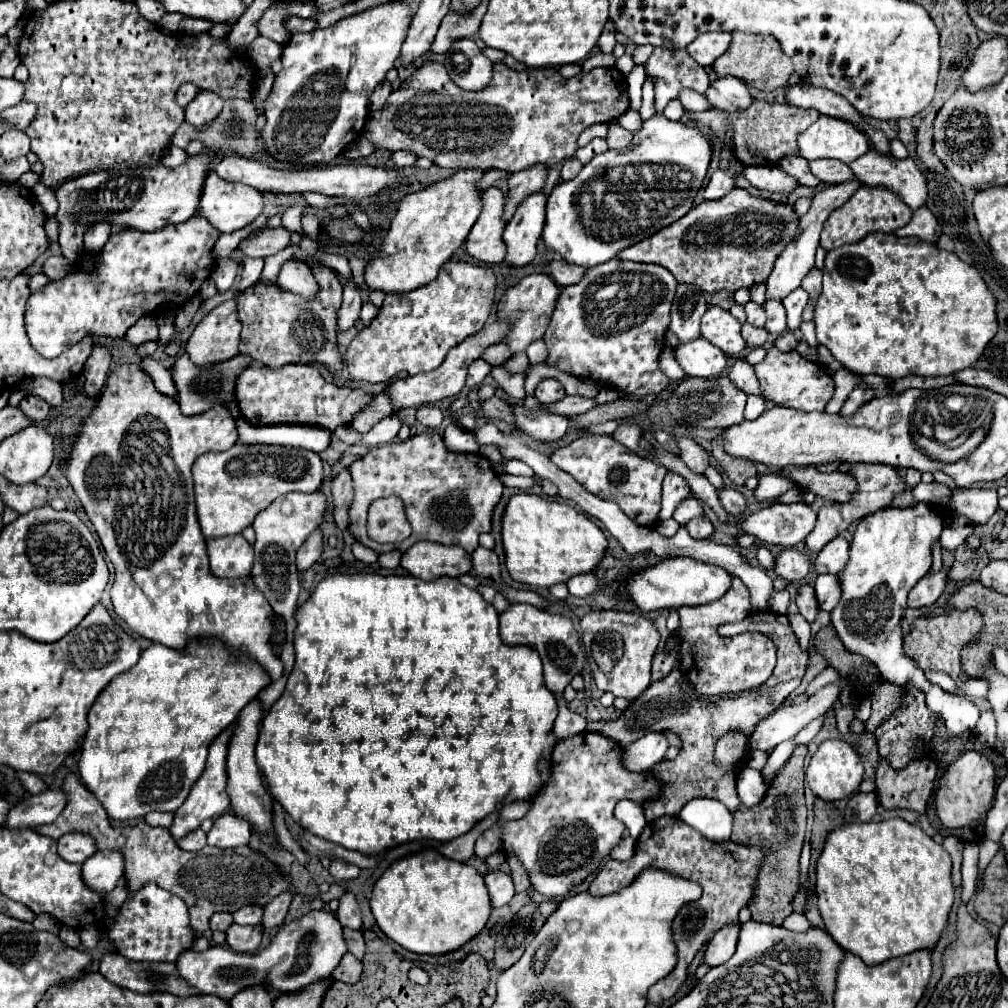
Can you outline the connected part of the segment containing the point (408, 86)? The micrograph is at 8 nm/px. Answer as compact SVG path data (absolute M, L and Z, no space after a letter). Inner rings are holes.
M427 62L387 98L379 112L369 114L363 134L373 144L377 144L377 148L415 152L417 156L429 158L441 168L497 168L513 174L535 164L549 168L557 166L559 162L573 156L577 150L577 138L585 128L597 122L615 122L627 110L627 82L617 68L593 68L591 72L581 72L569 80L563 78L555 68L535 68L531 82L531 70L515 72L509 70L503 62L497 62L491 84L485 90L467 92L459 86L453 86L453 80L449 78L443 64Z

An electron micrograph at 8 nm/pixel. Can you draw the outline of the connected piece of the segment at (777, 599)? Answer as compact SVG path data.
M773 590L771 598L769 598L769 606L771 606L773 612L787 614L787 606L789 606L789 594L787 594L787 590L783 590L783 592Z

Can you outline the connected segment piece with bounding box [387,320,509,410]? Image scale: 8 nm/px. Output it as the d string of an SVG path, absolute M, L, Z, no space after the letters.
M493 322L493 324L487 324L483 326L481 332L475 332L471 334L469 338L465 338L465 342L457 344L457 348L453 348L445 362L429 372L429 374L419 374L419 376L409 376L405 380L395 380L393 384L387 386L389 390L389 396L391 396L391 402L393 402L393 408L395 410L403 410L403 408L409 408L409 406L421 406L421 404L427 404L427 402L437 402L437 400L443 400L443 398L451 398L451 396L457 396L463 386L465 386L465 376L467 376L467 368L471 362L479 360L485 352L485 348L493 346L493 344L499 344L503 342L505 338L505 330L509 330L509 324L507 322Z

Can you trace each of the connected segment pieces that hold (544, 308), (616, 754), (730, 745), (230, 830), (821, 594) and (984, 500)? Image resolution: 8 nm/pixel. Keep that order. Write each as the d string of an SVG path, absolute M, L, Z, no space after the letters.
M537 272L525 276L517 286L507 290L507 294L501 300L499 318L511 324L511 332L505 338L511 352L525 352L535 338L541 338L545 334L553 308L557 304L557 298L559 298L559 290L553 278L549 278L549 274L537 274Z
M585 732L579 736L559 740L559 744L553 750L551 764L553 764L551 780L533 798L531 808L525 814L525 818L507 822L503 826L503 848L513 850L517 854L517 858L525 864L525 868L529 870L531 886L537 892L551 896L551 898L563 898L575 886L579 886L587 876L591 876L601 866L601 862L609 856L611 848L627 834L625 824L621 820L617 820L613 814L615 804L623 798L645 804L647 800L651 800L659 794L659 782L647 772L643 772L643 774L627 772L621 766L621 748L601 734Z
M729 732L717 742L715 760L721 766L733 766L747 754L747 750L749 750L749 740L745 740L741 732Z
M223 814L215 820L213 828L207 834L207 844L219 848L235 848L249 844L251 826L237 814Z
M819 574L815 584L813 584L813 588L815 588L819 610L833 610L833 606L841 598L841 586L837 582L837 576L833 576L833 574Z
M973 488L955 490L951 496L951 508L967 516L973 524L987 524L997 512L997 490L993 488Z

